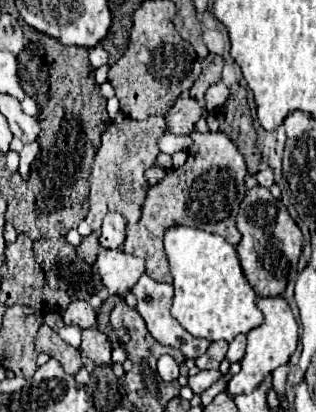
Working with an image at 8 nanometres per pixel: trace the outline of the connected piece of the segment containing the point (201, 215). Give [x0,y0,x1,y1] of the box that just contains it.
[124,132,246,282]

